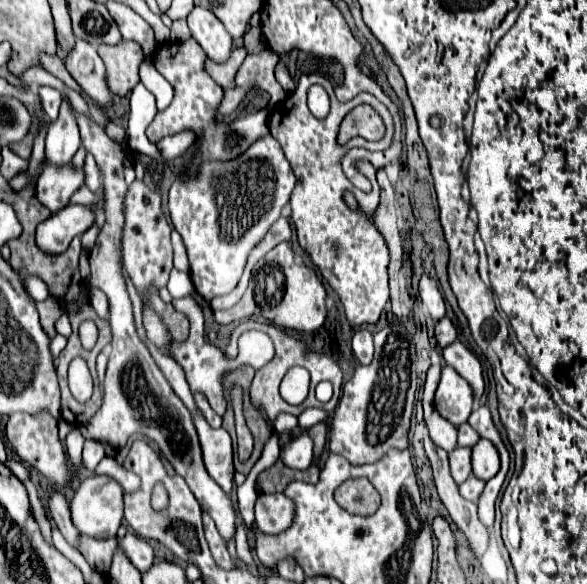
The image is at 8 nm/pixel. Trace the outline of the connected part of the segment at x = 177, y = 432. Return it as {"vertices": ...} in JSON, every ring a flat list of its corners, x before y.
{"vertices":[[78,116,80,124,80,138,82,146,96,158,96,164,102,172,102,190,104,190,104,224,100,228,100,234,96,238,96,244,90,252,90,284,94,288,100,288,110,304,110,328,112,328,112,352,108,360,108,370,104,378,104,402,102,408,80,426,80,432,86,440,104,442,110,448,116,450,116,440,128,440,134,432,144,434,148,440,154,440,164,456,172,462,176,474,180,474,186,484,190,486,194,498,200,502,202,510,210,514,210,518,216,522,218,532,224,540,230,540,236,530,236,512,232,508,230,496,210,480,210,474,206,472,202,464,202,452,198,444,198,434,192,424,192,416,186,410,186,406,178,400,170,384,166,382,164,374,156,366,154,358,150,356,146,344,142,344,142,338,138,336,134,328,134,310,132,300,126,292,126,278,122,274,122,224,126,224,124,210,126,206,122,200,126,200,126,188,124,182,124,148,110,140,104,128,94,124,90,118]]}

